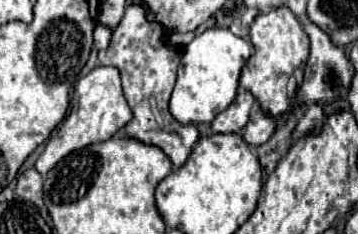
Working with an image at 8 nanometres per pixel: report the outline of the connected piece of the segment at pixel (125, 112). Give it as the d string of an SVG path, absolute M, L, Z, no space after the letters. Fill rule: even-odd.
M95 67L85 77L81 77L73 91L73 103L71 111L65 117L65 121L55 129L55 133L49 137L45 151L35 163L35 169L45 175L57 161L61 161L71 151L77 151L81 147L87 147L91 143L107 141L111 139L119 129L123 129L133 119L131 107L127 105L127 99L123 95L121 85L121 73L117 67Z

